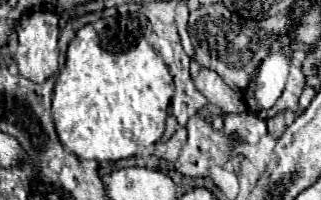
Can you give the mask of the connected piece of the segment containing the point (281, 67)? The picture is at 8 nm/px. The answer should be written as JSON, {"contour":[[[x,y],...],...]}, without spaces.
{"contour":[[[288,33],[286,37],[280,37],[268,57],[260,63],[260,71],[258,71],[258,91],[256,91],[256,103],[258,103],[258,111],[272,107],[278,99],[278,95],[282,95],[284,85],[286,85],[286,75],[288,75],[288,57],[284,53],[284,45],[292,39],[292,35]]]}

